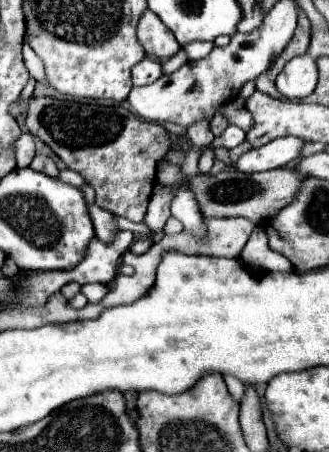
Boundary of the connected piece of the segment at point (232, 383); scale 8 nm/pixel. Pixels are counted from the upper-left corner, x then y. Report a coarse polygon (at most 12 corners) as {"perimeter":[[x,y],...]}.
{"perimeter":[[224,377],[234,401],[244,397],[244,385],[236,377]]}

